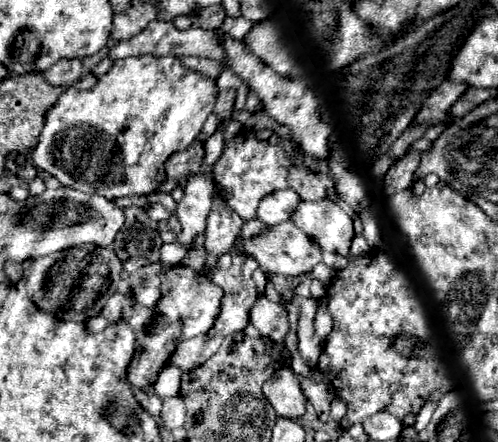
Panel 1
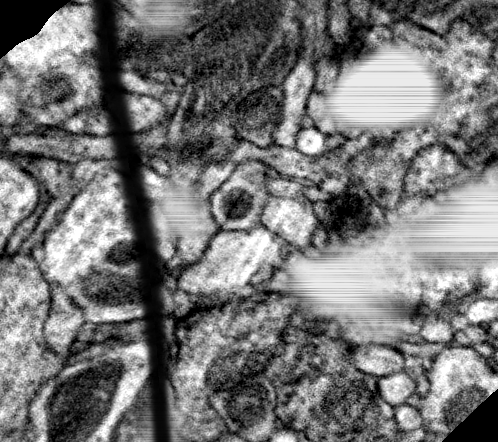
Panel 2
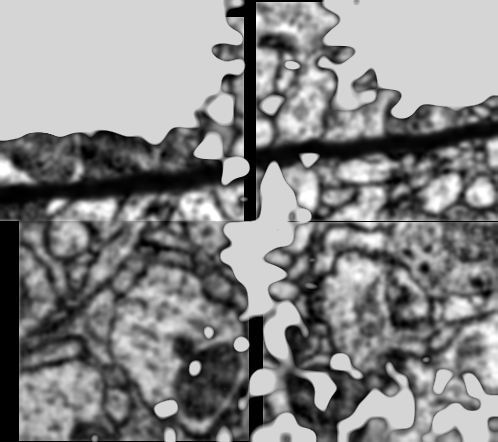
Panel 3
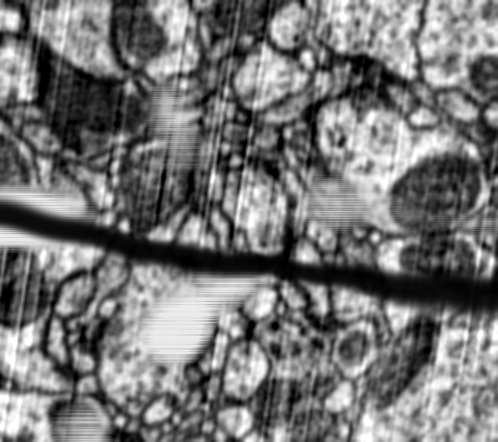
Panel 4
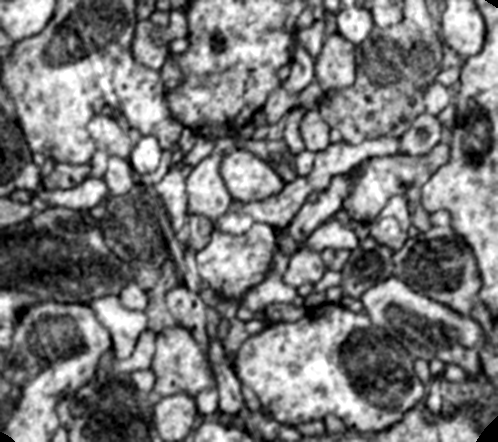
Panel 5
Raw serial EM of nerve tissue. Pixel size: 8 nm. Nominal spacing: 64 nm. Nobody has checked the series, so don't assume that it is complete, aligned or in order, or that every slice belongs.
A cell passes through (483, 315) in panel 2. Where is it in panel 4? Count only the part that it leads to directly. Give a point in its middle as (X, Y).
(156, 412)

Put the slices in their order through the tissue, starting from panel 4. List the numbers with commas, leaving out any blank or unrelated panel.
4, 5, 1, 3, 2

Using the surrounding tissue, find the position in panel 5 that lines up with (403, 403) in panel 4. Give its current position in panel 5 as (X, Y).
(494, 111)

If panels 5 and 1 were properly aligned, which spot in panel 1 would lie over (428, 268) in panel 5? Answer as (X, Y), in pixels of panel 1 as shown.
(86, 270)

